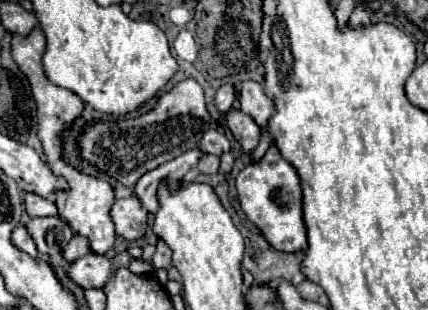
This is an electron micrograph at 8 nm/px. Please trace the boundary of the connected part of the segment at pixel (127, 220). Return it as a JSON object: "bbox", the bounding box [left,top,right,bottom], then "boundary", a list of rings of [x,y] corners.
{"bbox":[111,196,147,242],"boundary":[[[135,196],[115,200],[111,218],[115,222],[117,234],[129,242],[143,238],[147,232],[147,212]]]}

